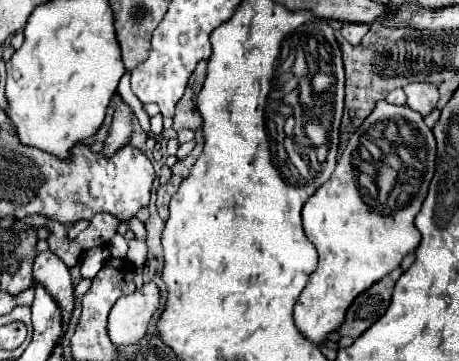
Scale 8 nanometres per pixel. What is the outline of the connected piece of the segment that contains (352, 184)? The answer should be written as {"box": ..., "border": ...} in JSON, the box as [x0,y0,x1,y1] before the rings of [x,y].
{"box":[295,101,433,345],"border":[[[379,101],[373,113],[361,123],[359,131],[349,136],[331,179],[323,183],[317,189],[317,193],[313,193],[307,199],[303,207],[303,229],[309,241],[319,251],[319,267],[317,271],[311,273],[309,283],[305,285],[305,289],[301,291],[295,303],[295,325],[315,345],[325,341],[327,333],[337,329],[343,323],[343,315],[347,307],[361,291],[369,289],[375,281],[383,279],[387,273],[399,267],[403,257],[413,253],[421,241],[421,233],[415,227],[415,215],[419,211],[417,205],[405,205],[387,215],[371,211],[371,207],[363,201],[359,193],[355,165],[351,163],[359,147],[361,129],[375,129],[377,139],[379,135],[387,139],[387,121],[397,121],[397,119],[405,119],[413,123],[421,135],[433,135],[429,127],[425,127],[423,117],[417,111],[405,105],[399,107],[387,101]]]}

